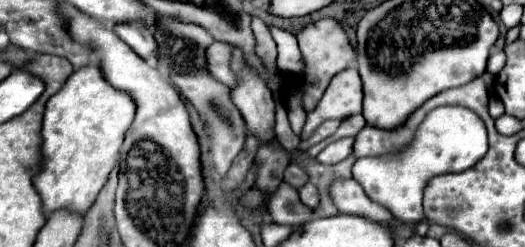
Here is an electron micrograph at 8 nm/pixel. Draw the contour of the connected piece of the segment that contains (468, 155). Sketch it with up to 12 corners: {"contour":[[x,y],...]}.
{"contour":[[436,107],[400,155],[360,157],[352,177],[406,223],[422,189],[488,151],[482,119]]}

